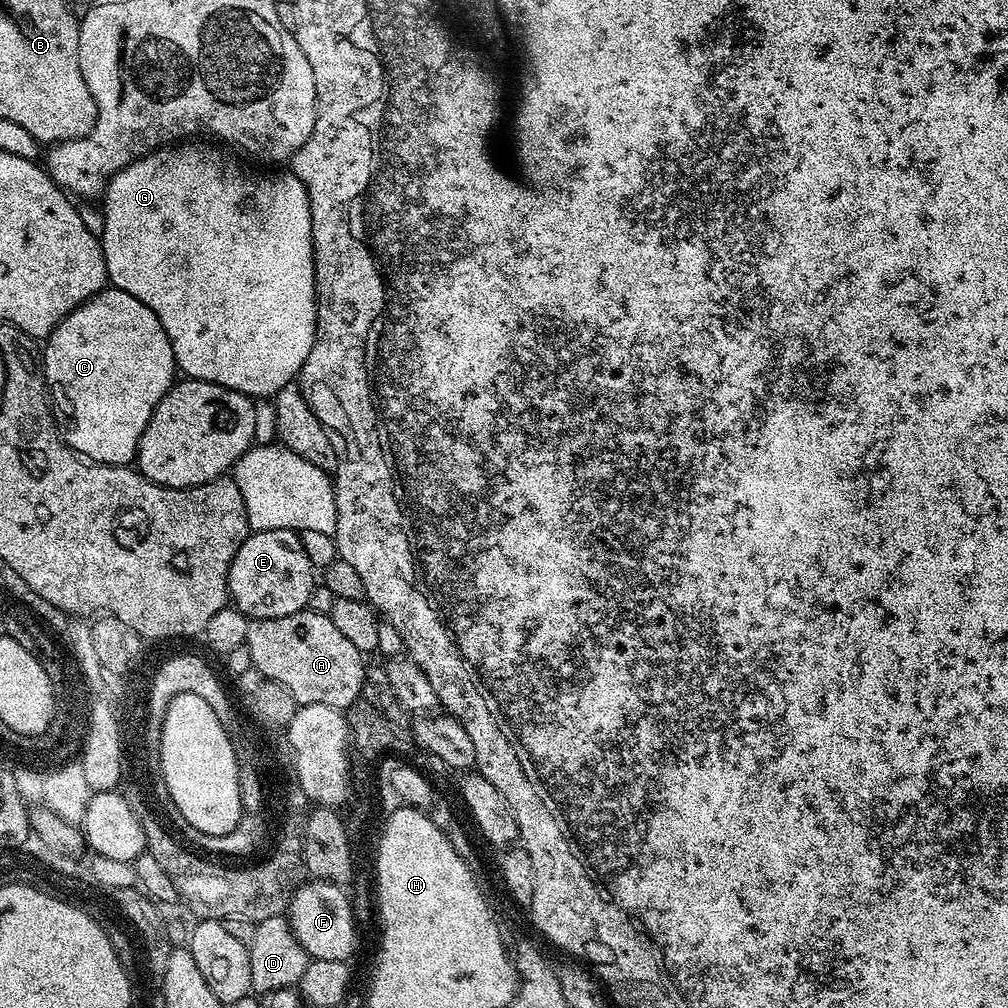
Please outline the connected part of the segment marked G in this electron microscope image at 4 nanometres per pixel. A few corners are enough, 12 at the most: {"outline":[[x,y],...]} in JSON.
{"outline":[[176,142],[104,188],[107,283],[187,379],[316,341],[306,186]]}

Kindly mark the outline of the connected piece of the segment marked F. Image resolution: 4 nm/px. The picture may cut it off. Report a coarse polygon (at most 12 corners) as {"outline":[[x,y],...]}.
{"outline":[[312,878],[286,919],[313,960],[351,961],[358,923],[341,885]]}

